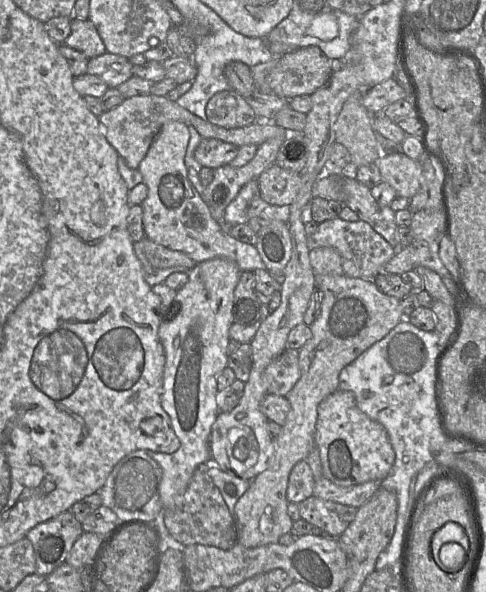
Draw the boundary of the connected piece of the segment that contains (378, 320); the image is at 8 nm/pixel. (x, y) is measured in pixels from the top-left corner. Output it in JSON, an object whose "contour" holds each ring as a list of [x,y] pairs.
{"contour":[[[325,274],[315,276],[315,282],[323,292],[323,300],[319,316],[309,326],[311,338],[299,349],[300,378],[286,395],[290,412],[281,432],[272,440],[269,467],[251,481],[234,509],[238,543],[247,548],[277,543],[282,535],[291,533],[294,521],[287,511],[289,476],[294,465],[306,460],[316,446],[318,405],[339,389],[341,370],[404,319],[400,300],[381,292],[372,280]]]}

